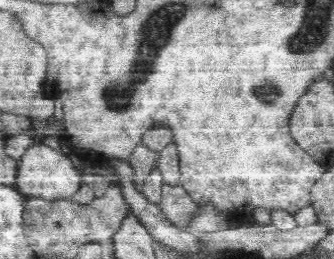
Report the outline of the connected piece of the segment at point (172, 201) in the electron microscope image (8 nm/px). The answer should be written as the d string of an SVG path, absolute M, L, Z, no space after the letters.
M163 182L159 206L163 215L181 231L189 230L193 219L201 215L201 206L181 184L169 185Z

